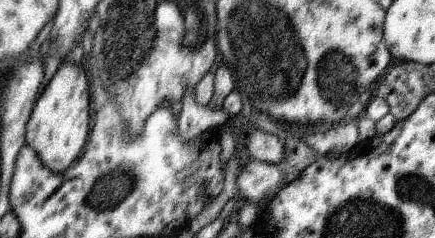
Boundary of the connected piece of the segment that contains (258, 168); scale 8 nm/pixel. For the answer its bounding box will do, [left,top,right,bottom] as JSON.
[219,157,287,220]

